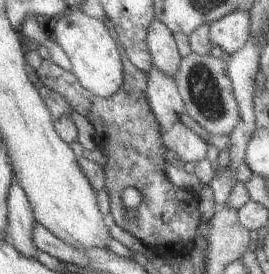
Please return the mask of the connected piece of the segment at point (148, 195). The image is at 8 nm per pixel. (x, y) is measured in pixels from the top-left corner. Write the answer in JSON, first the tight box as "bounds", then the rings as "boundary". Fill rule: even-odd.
{"bounds":[35,17,200,255],"boundary":[[[104,17],[104,27],[116,44],[116,49],[122,58],[123,81],[116,92],[107,97],[95,97],[80,86],[76,77],[69,71],[58,67],[49,58],[43,58],[35,72],[37,79],[46,88],[52,89],[69,104],[71,110],[84,116],[84,120],[92,120],[96,124],[96,144],[102,142],[107,160],[103,164],[105,176],[105,192],[109,196],[109,222],[120,226],[139,240],[150,250],[165,246],[172,254],[182,255],[184,248],[192,246],[196,229],[200,224],[200,213],[197,207],[197,193],[176,187],[168,181],[164,172],[167,163],[167,151],[161,143],[159,124],[150,112],[146,97],[145,86],[147,75],[140,69],[134,68],[126,58],[112,22]],[[132,186],[141,193],[138,206],[130,211],[130,219],[124,219],[124,211],[120,195],[124,188]]]}

